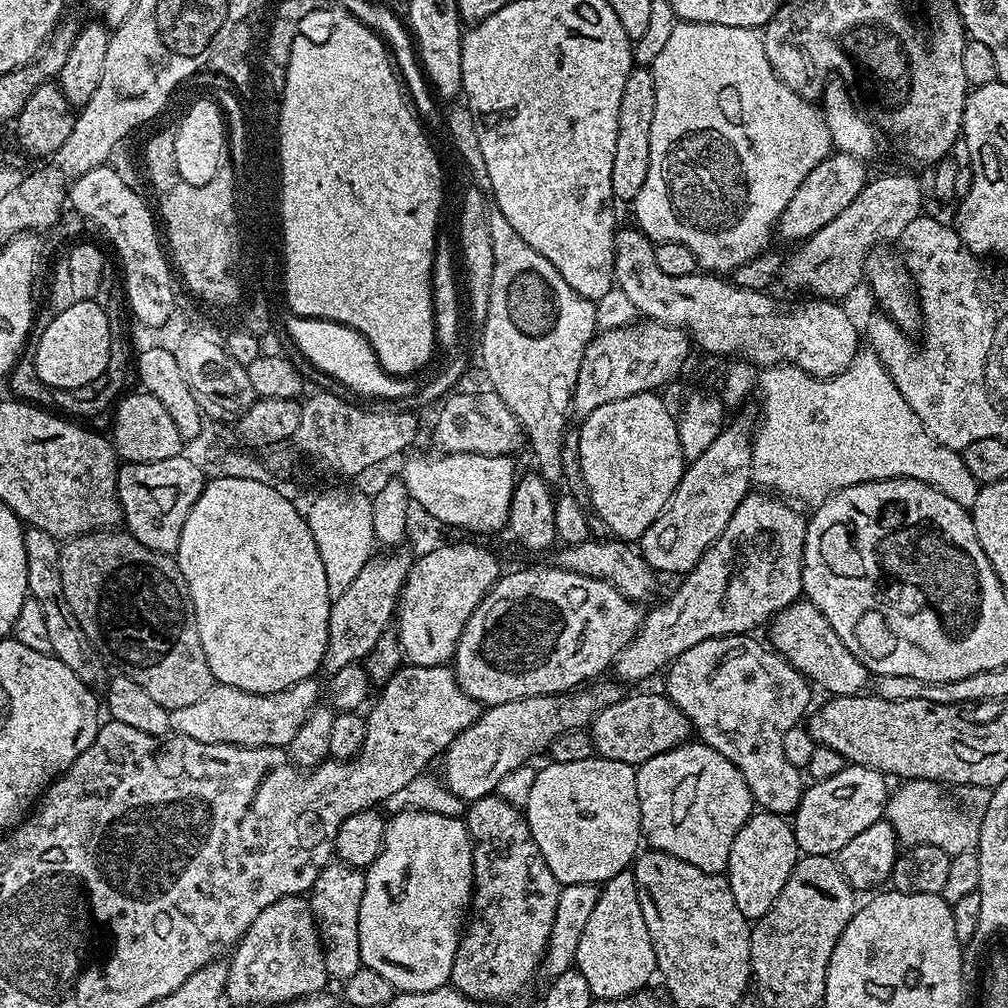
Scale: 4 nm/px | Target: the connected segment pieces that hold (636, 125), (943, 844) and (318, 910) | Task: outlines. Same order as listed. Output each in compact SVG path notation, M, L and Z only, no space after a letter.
M644 66L633 67L622 89L622 103L618 106L618 142L614 142L614 174L610 174L612 194L617 201L639 197L646 170L650 170L650 125L654 122L654 78Z
M903 781L900 788L889 795L885 817L896 832L897 841L903 847L914 845L937 846L953 856L975 851L980 843L980 814L974 807L962 810L952 804L935 781Z
M330 862L319 872L308 896L312 916L320 932L328 975L331 979L338 979L338 982L348 980L363 967L358 939L358 918L364 893L365 873L361 869L352 868L348 864Z

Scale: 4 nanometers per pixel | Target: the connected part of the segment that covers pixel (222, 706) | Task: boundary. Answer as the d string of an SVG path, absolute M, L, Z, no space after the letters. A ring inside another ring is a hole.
M315 679L303 680L281 692L274 694L254 694L238 690L234 686L213 683L212 688L199 702L191 706L178 706L169 711L170 726L177 736L194 738L194 742L203 744L233 744L243 748L284 748L298 734L298 726L306 722L313 708L317 707L320 688Z

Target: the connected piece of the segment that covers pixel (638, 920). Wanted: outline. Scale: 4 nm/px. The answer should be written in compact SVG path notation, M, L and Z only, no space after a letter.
M631 870L614 874L614 878L602 885L598 903L586 921L586 930L582 930L574 967L586 978L596 1000L633 996L647 989L648 979L657 975L654 946L650 942L650 930L646 930L646 918L642 918L638 886Z

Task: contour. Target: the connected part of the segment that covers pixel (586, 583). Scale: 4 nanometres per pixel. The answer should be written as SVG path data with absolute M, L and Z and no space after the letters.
M559 566L553 568L524 568L521 572L512 572L501 575L486 598L482 598L480 605L470 614L466 626L462 630L462 638L458 638L456 655L454 657L454 671L458 686L470 698L474 698L481 706L491 706L510 702L511 700L521 700L522 698L534 698L535 696L558 696L567 694L589 682L595 681L604 671L613 667L616 655L625 648L636 636L636 631L640 629L642 612L639 612L637 605L633 601L627 600L610 582L583 576L577 572L571 572Z

